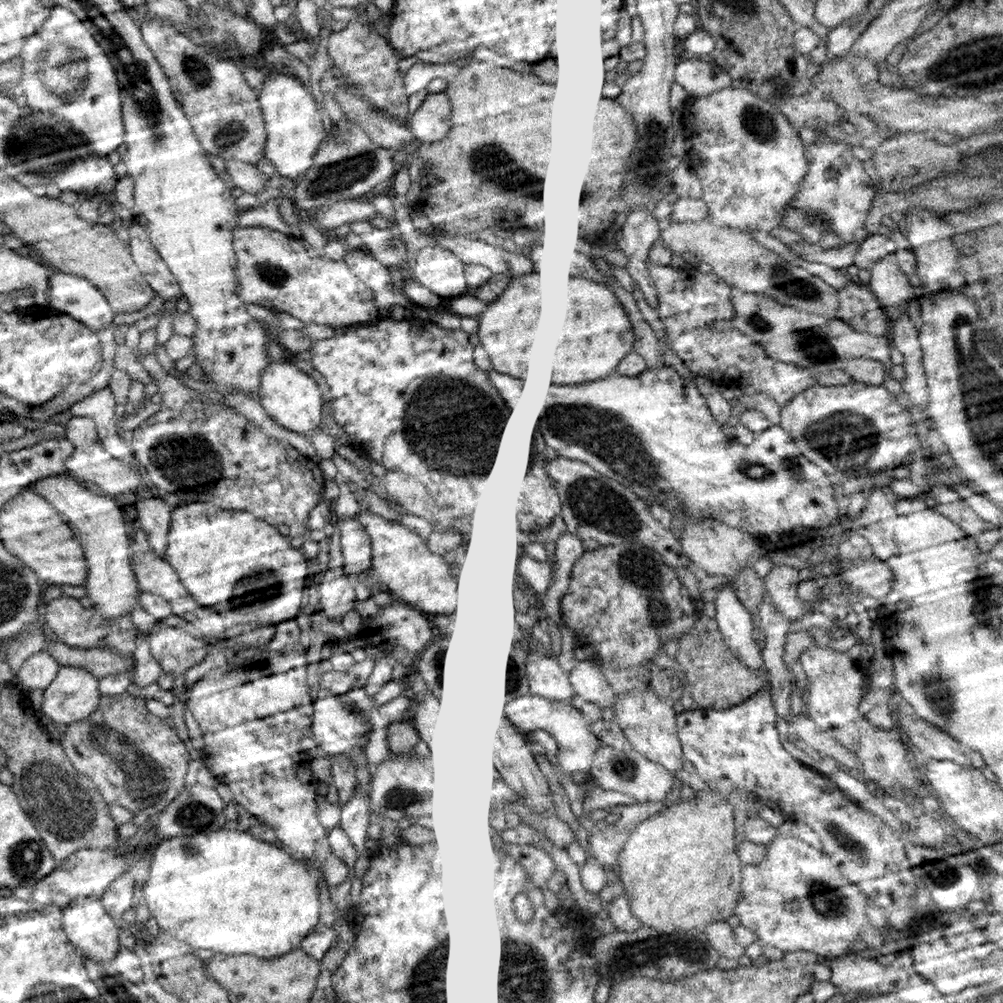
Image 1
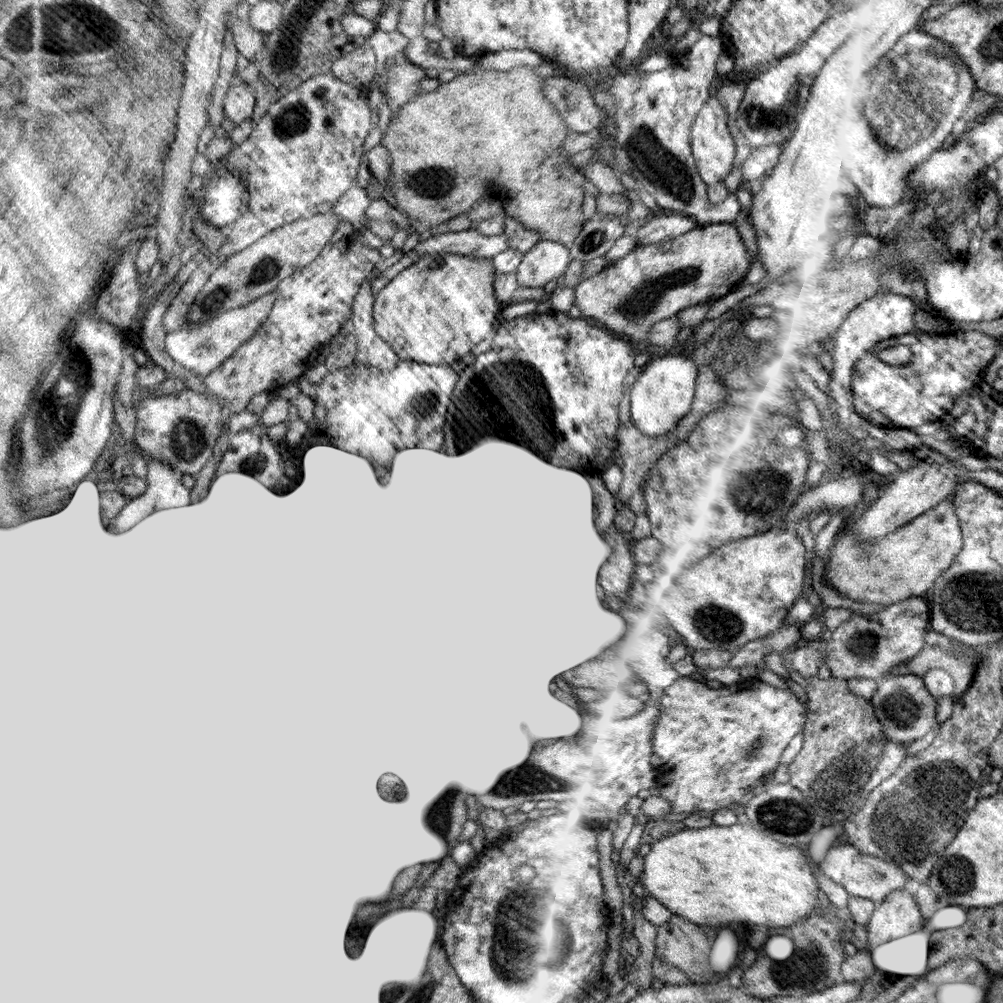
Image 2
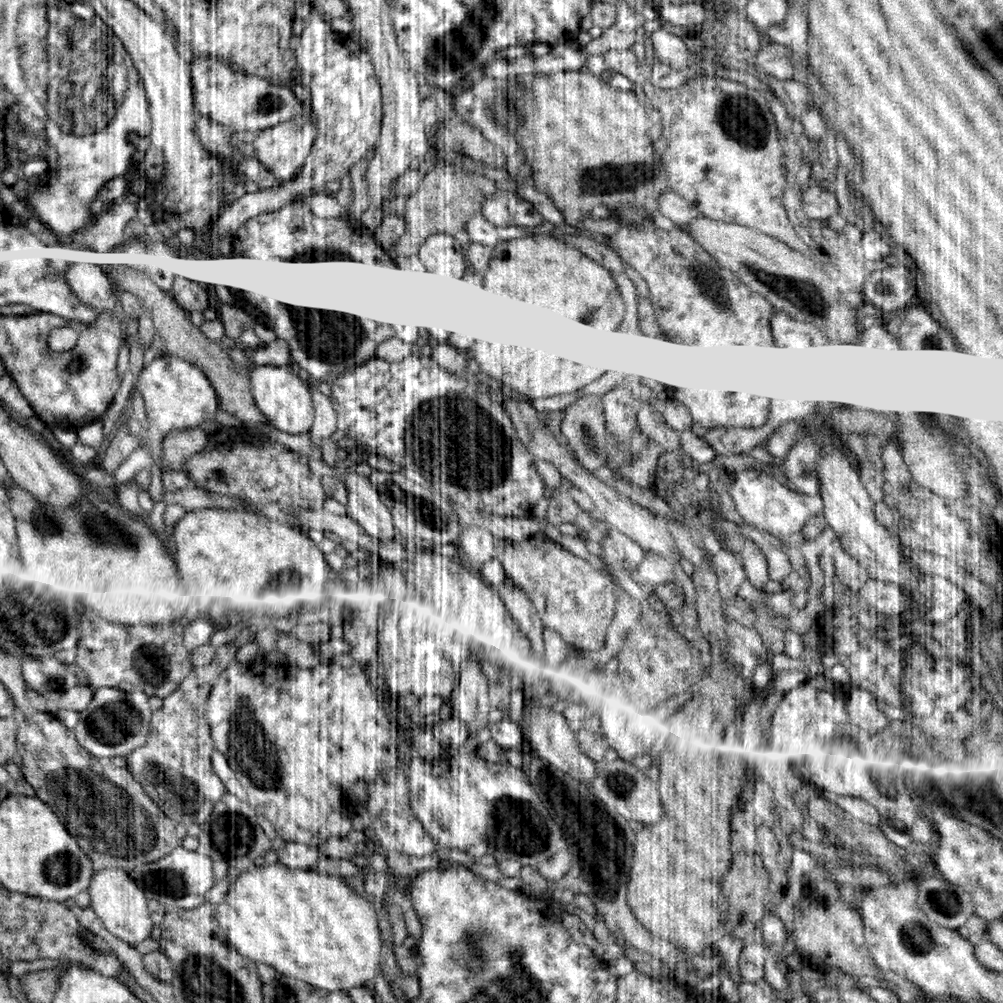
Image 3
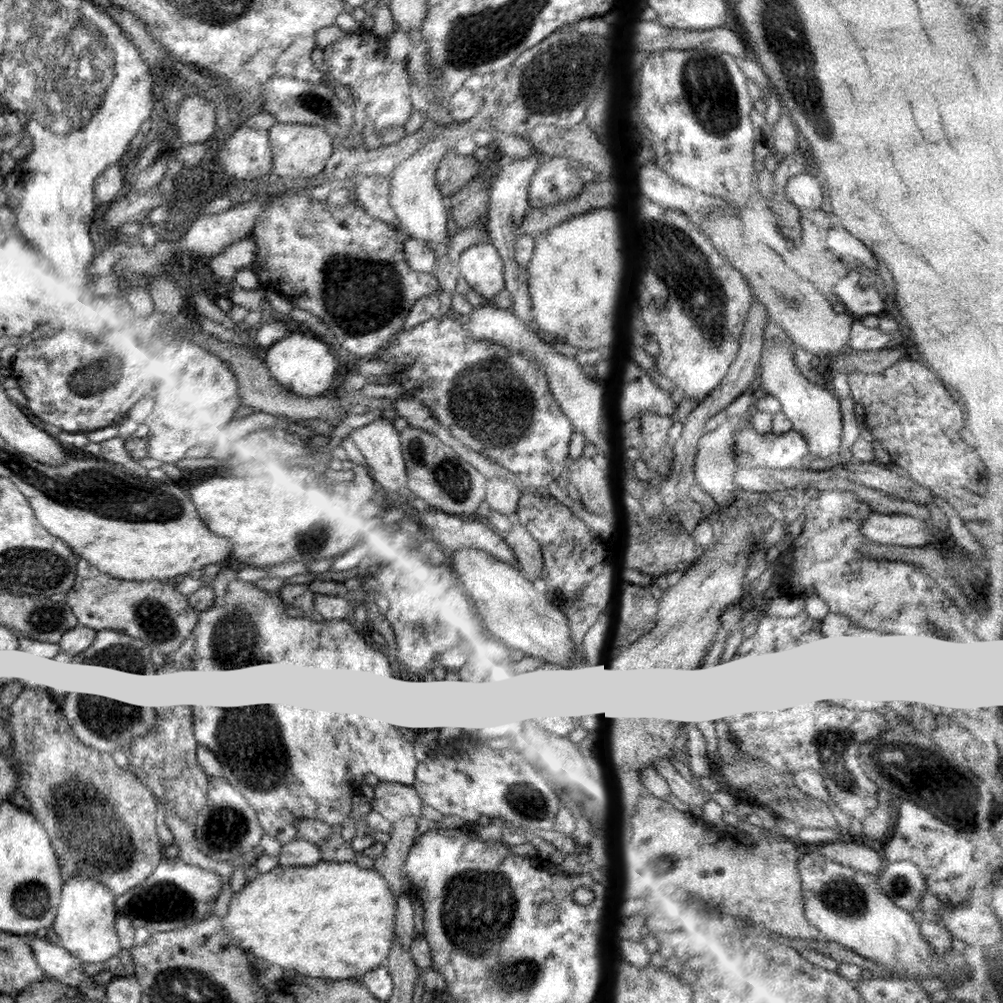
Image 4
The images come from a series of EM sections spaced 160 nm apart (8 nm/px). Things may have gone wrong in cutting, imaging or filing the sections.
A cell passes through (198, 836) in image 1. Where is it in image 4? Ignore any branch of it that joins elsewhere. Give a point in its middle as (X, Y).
(335, 922)

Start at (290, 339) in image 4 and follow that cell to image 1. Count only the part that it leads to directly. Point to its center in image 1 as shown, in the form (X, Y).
(290, 396)

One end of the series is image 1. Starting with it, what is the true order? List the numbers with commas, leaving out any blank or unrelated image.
1, 2, 3, 4

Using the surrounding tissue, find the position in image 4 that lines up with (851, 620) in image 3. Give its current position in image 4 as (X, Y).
(826, 553)

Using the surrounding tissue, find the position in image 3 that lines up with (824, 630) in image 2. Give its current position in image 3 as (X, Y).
(183, 632)

